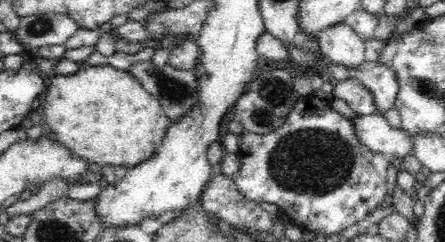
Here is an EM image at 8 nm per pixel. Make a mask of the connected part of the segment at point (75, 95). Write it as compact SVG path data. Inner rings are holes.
M112 65L81 66L71 75L53 77L48 88L47 96L40 108L47 131L61 145L67 146L73 155L99 168L103 166L133 168L145 162L163 143L171 124L159 100L149 94L131 73Z

